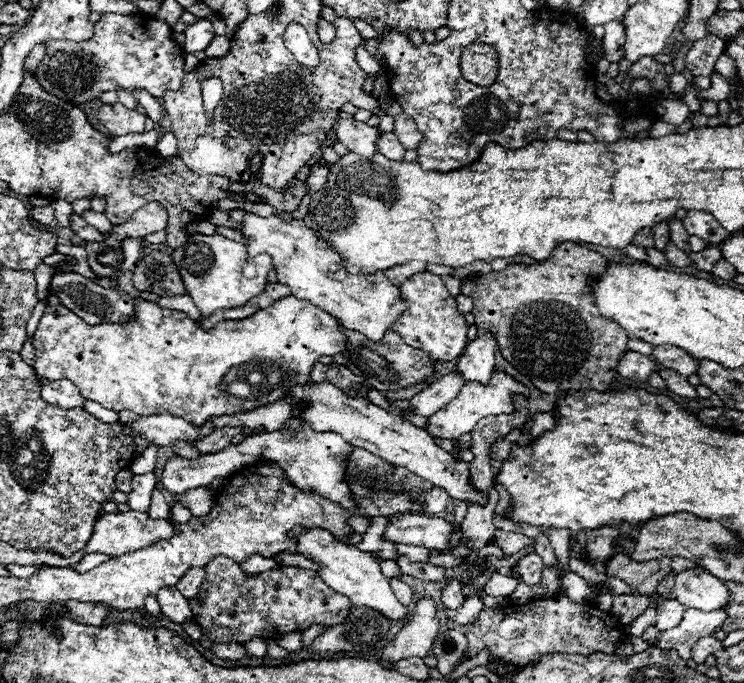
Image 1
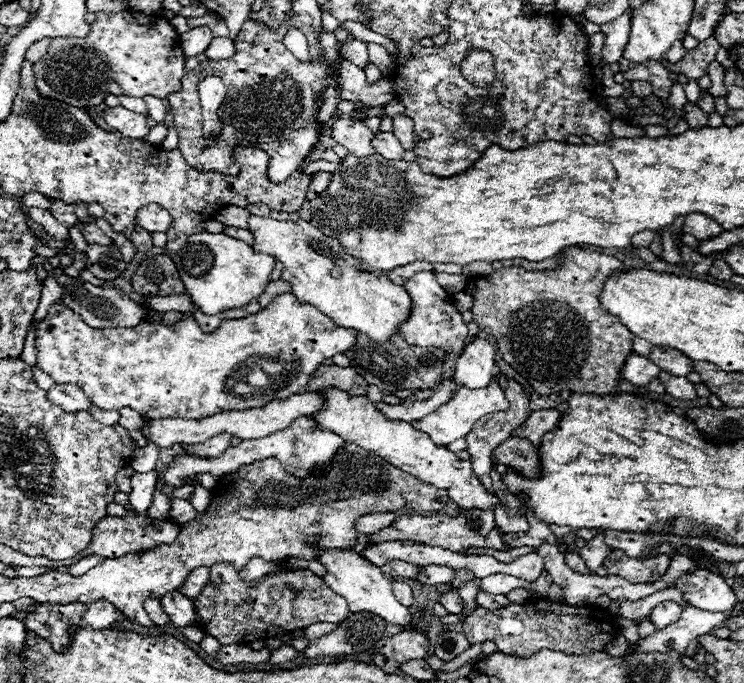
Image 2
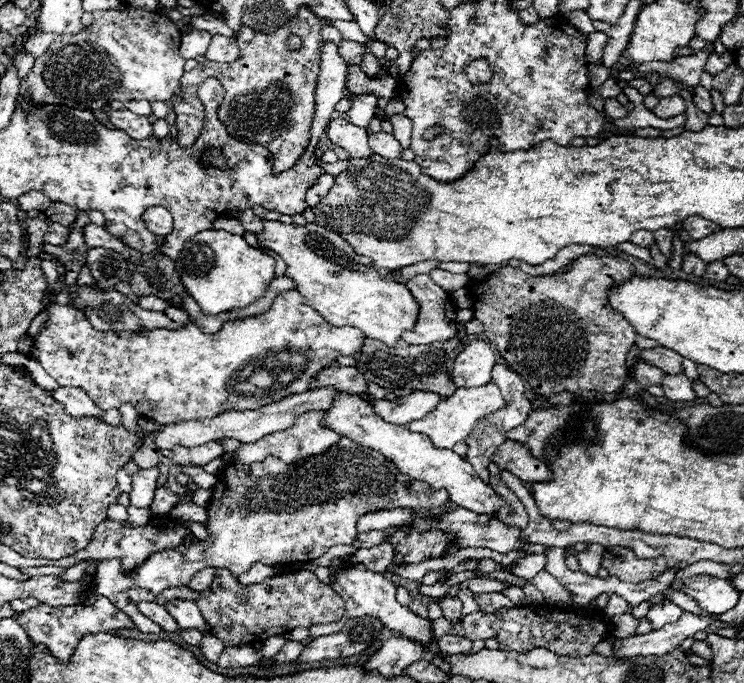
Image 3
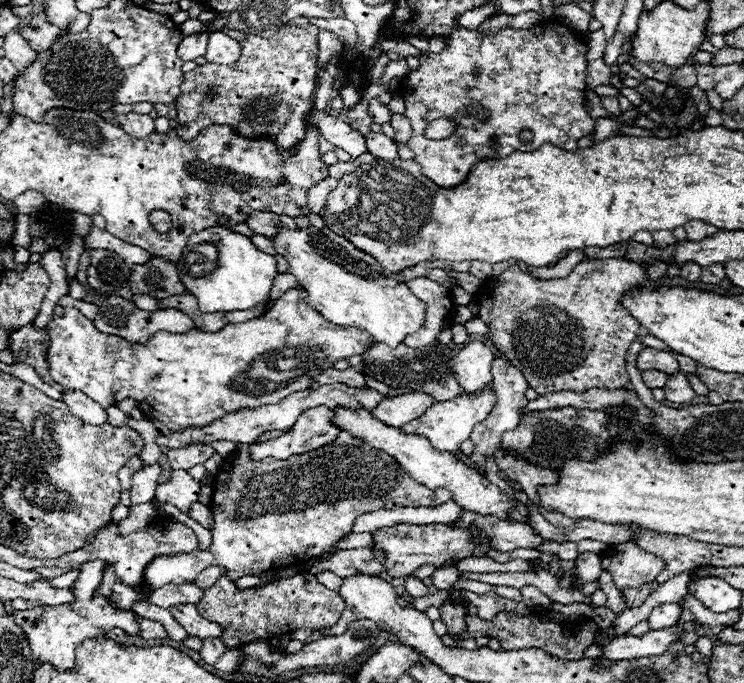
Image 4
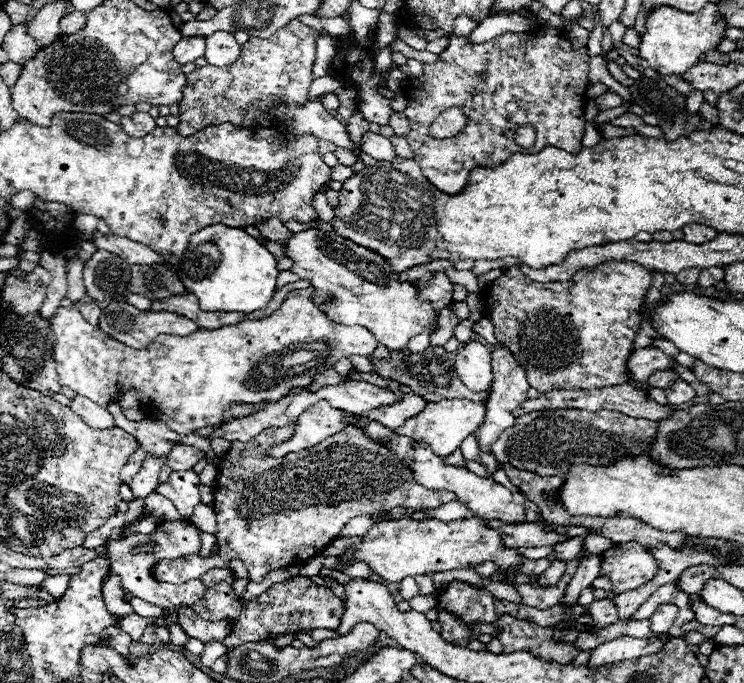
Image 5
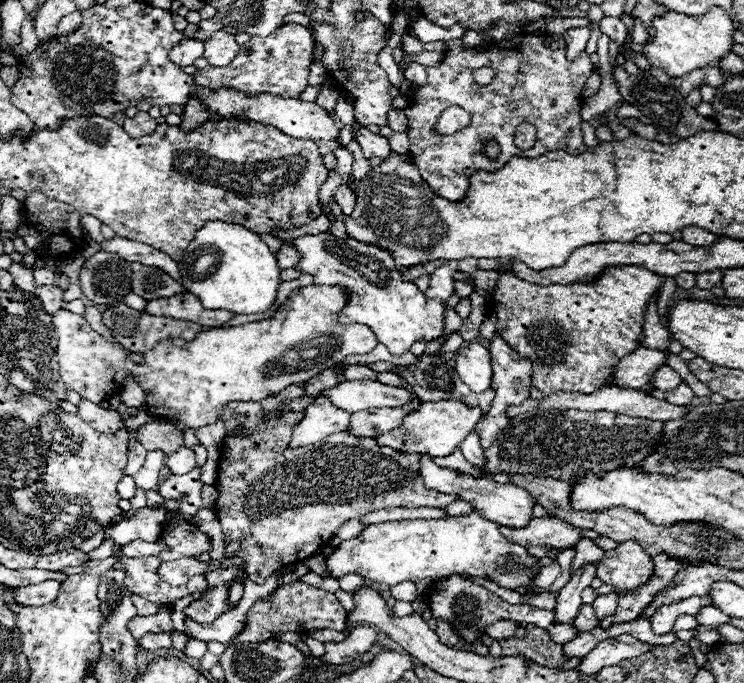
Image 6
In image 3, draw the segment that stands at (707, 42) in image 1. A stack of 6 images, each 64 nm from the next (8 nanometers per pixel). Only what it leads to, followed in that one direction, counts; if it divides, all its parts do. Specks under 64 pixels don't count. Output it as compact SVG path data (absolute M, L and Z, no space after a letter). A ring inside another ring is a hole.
M700 50L694 56L682 56L674 62L646 62L646 64L634 64L634 66L642 74L652 72L652 74L658 74L660 78L670 78L684 86L698 86L708 54L710 54L708 50Z

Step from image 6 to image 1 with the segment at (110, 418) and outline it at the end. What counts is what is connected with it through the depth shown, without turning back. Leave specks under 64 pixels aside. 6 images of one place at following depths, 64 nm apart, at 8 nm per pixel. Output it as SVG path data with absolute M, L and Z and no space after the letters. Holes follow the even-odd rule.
M50 380L46 386L42 386L42 398L54 406L62 408L82 408L84 398L80 390L70 380Z

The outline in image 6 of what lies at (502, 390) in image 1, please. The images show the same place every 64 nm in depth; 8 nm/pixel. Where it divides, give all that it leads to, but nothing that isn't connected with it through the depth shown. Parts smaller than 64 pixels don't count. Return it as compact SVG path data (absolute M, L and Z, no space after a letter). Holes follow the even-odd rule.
M422 402L414 414L406 414L406 418L402 418L402 426L398 426L398 430L392 430L386 436L378 436L376 444L394 448L396 452L404 454L448 456L476 428L480 418L480 408L468 408L462 402Z

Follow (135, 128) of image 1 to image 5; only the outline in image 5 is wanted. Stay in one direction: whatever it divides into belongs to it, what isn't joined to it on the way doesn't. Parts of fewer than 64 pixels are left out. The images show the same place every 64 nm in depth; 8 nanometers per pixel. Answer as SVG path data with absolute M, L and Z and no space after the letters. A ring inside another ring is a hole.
M136 112L132 116L124 116L120 126L126 130L126 134L142 138L142 136L150 134L156 128L156 122L148 112Z

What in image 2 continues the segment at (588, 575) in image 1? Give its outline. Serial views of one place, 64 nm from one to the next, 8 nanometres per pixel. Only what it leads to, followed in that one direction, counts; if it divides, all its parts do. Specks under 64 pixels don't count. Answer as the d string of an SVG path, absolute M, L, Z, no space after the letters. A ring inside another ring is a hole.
M566 552L566 564L574 570L574 572L582 572L582 574L590 574L590 570L584 566L582 558L576 552Z

